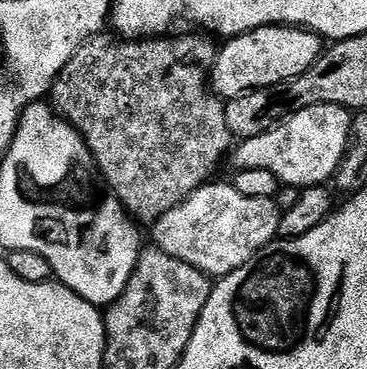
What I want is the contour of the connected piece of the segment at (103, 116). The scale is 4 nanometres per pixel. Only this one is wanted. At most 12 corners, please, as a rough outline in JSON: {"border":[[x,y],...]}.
{"border":[[94,37],[50,105],[155,224],[234,139],[217,43]]}

